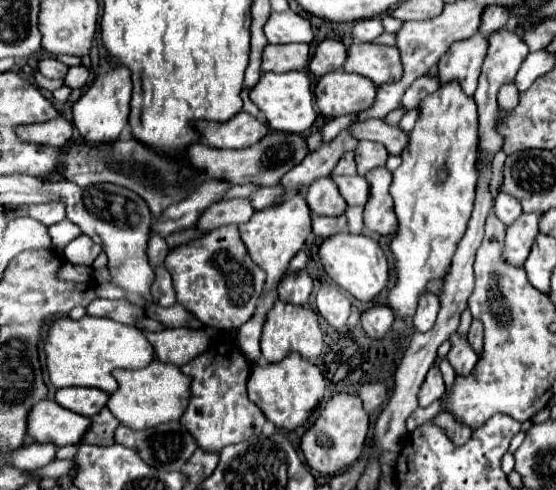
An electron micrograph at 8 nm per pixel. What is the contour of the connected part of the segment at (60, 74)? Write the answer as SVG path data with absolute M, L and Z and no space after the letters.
M46 58L46 60L42 60L42 62L40 62L40 70L42 70L42 72L46 72L50 78L64 78L64 74L66 74L68 66L60 64L60 62L58 62L58 60L54 60L54 58Z

